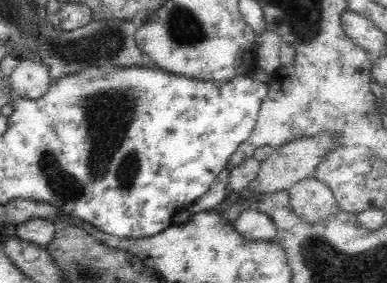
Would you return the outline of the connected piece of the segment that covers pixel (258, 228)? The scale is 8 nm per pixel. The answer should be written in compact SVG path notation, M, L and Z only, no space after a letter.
M257 208L243 211L233 222L236 232L248 240L274 240L275 223Z

